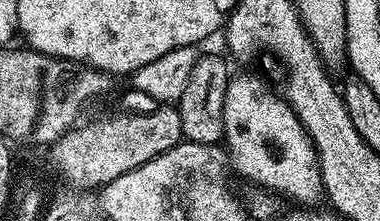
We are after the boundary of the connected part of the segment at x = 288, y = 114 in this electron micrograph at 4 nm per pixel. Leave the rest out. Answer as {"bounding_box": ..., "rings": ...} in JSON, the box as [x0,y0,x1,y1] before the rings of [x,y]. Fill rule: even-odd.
{"bounding_box":[223,75,324,205],"rings":[[[240,75],[229,78],[224,102],[224,137],[223,146],[226,148],[227,158],[236,166],[238,176],[247,182],[264,187],[268,191],[285,200],[293,199],[293,204],[308,205],[322,199],[324,181],[320,176],[320,157],[316,146],[308,135],[308,129],[296,115],[295,108],[283,94],[275,95],[256,75]]]}

